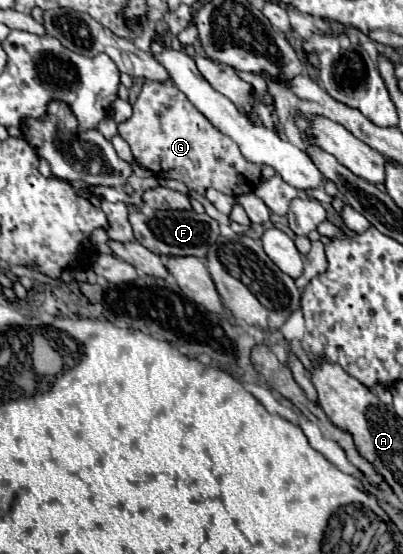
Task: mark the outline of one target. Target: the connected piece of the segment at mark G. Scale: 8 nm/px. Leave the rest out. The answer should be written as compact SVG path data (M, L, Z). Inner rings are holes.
M146 82L142 86L142 92L134 104L134 114L128 122L118 124L118 134L128 142L134 160L144 166L146 170L152 170L154 176L158 178L172 178L172 180L180 180L184 182L190 190L198 192L198 194L206 194L208 188L216 188L222 194L230 194L230 196L240 196L244 192L252 192L252 188L258 184L260 180L260 166L248 162L242 154L238 144L234 144L234 140L230 140L226 134L222 134L220 130L216 130L210 120L206 120L206 116L202 116L202 112L198 112L198 108L194 108L194 104L190 104L190 100L178 92L178 88L174 88L174 84L166 82Z

